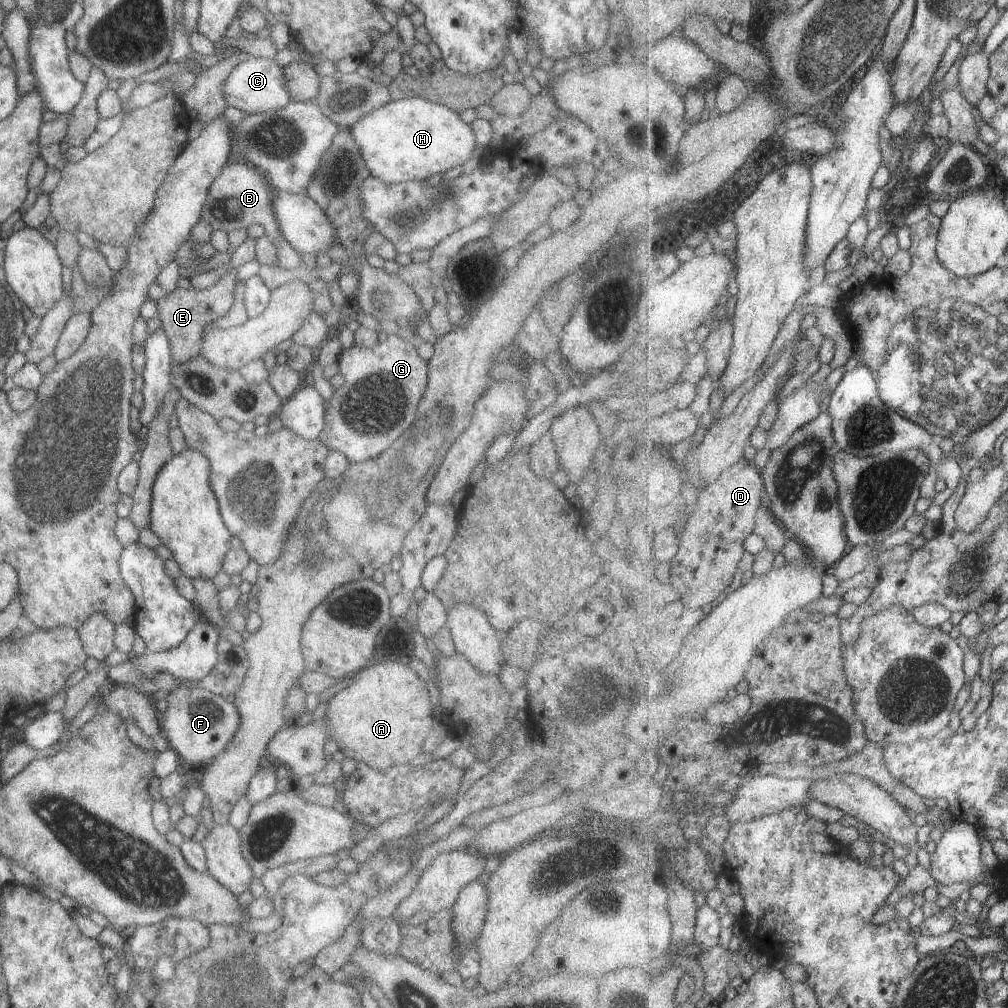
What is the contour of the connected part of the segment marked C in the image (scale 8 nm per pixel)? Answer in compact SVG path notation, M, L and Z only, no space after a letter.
M247 57L233 67L221 85L226 106L233 106L247 115L283 108L289 101L282 70L273 59Z

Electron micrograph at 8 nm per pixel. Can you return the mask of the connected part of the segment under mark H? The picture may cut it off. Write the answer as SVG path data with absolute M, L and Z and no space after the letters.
M421 97L389 100L359 117L347 129L368 176L384 183L425 181L434 174L461 166L475 144L470 125L465 124L458 113Z

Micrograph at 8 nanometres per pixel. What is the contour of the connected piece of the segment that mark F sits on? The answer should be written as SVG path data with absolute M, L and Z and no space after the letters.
M173 685L164 698L167 708L159 714L159 724L166 744L194 769L207 765L228 744L236 731L239 717L233 703L201 687Z

